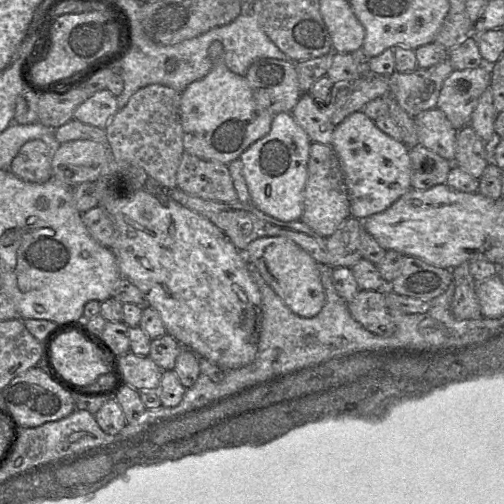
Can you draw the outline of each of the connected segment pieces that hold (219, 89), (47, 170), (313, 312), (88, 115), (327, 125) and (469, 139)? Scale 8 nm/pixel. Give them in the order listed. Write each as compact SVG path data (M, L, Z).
M220 41L210 45L208 56L213 62L211 71L202 79L190 83L181 93L183 146L185 151L200 159L228 165L270 131L274 116L257 103L246 77L226 66L224 47Z
M42 139L26 142L11 162L10 171L30 183L44 183L52 178L53 149Z
M266 236L253 240L242 252L248 264L257 267L264 280L297 315L315 317L325 302L317 262L300 246L283 236Z
M104 89L95 92L80 104L73 113L73 119L105 129L118 110L117 97Z
M309 92L302 93L291 114L307 133L311 142L331 145L335 125L322 112Z
M470 125L457 132L454 165L479 180L489 164L485 142L476 134Z

